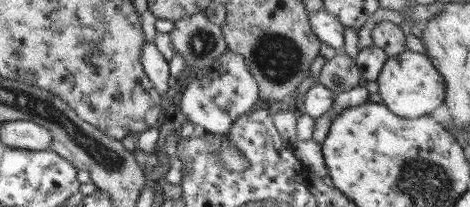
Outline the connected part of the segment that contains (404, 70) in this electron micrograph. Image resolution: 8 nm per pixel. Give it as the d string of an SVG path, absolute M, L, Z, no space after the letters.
M409 49L387 57L375 80L380 102L396 117L414 119L429 115L445 98L444 80L428 57Z

